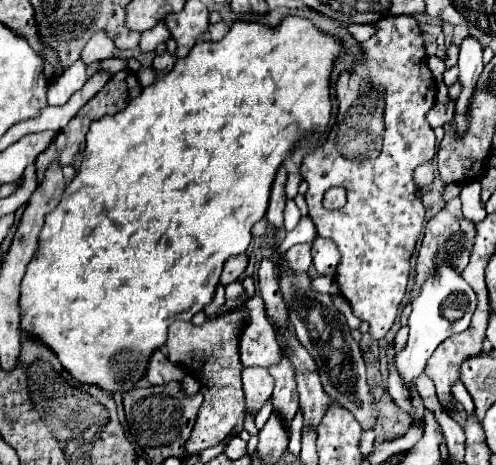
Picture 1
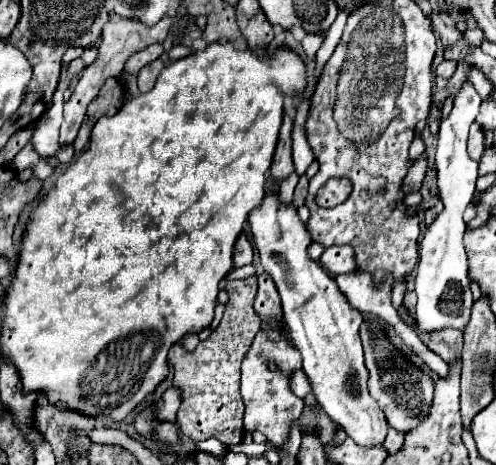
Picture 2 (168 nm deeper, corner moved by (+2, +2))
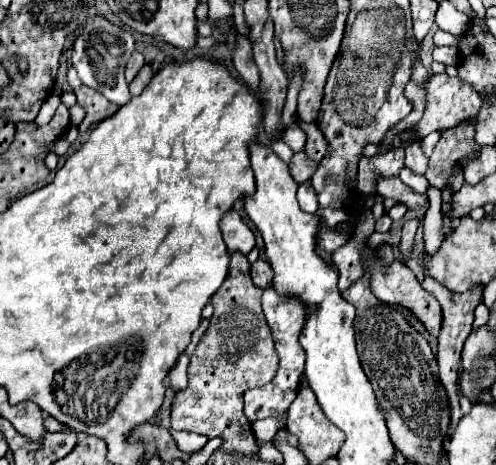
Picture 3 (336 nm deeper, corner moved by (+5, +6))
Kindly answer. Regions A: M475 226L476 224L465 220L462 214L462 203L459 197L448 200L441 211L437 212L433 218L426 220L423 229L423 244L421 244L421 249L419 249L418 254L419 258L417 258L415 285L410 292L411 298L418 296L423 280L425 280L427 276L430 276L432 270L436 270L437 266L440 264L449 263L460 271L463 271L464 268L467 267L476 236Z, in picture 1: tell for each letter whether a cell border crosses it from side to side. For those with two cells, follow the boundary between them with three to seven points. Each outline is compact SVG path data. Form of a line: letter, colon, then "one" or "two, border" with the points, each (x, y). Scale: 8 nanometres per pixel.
A: one

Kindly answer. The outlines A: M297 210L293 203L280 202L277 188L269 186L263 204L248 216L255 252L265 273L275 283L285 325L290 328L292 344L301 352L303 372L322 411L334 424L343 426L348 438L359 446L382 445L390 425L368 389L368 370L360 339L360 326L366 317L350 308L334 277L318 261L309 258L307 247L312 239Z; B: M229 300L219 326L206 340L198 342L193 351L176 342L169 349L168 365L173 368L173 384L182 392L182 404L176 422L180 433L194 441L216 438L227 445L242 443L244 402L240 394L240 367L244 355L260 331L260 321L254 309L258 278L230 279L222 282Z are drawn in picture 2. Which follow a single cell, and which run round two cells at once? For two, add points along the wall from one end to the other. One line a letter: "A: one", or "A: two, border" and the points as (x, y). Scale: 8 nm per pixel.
A: one
B: one

